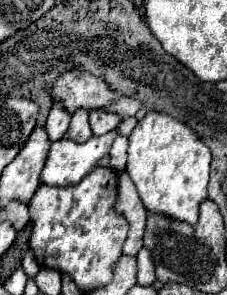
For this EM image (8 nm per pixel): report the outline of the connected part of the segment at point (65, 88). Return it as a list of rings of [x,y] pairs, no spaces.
[[[70,70],[58,76],[50,86],[50,96],[52,100],[62,102],[68,114],[74,114],[78,108],[104,108],[108,102],[116,100],[116,92],[112,92],[102,78],[80,70]]]

